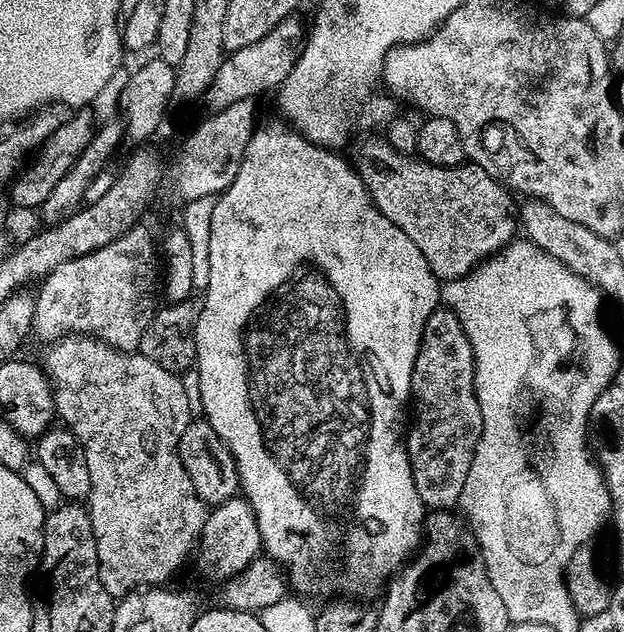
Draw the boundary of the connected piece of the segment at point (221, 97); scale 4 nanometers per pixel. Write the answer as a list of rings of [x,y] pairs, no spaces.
[[[296,16],[288,17],[270,34],[266,34],[265,38],[225,57],[204,95],[204,102],[207,102],[211,111],[220,111],[226,106],[233,105],[234,102],[255,99],[259,97],[260,92],[272,88],[274,90],[283,85],[306,41],[305,25],[303,28],[299,20],[300,18]]]

